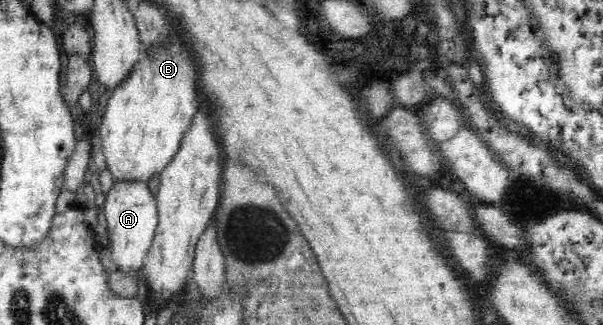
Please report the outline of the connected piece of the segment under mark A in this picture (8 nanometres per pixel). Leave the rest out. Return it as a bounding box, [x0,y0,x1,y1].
[104,179,157,273]

